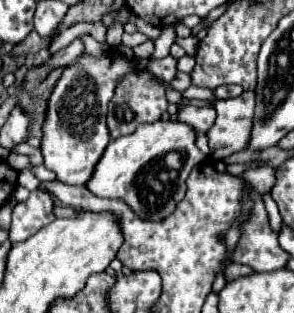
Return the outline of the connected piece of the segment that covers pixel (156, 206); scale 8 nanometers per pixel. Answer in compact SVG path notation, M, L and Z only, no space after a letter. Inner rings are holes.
M155 121L137 127L131 135L127 137L117 137L107 145L103 151L101 159L97 161L97 167L93 169L93 179L85 183L85 187L101 197L101 199L121 199L125 201L137 217L141 219L165 219L171 215L177 207L177 203L185 197L185 179L189 177L191 169L195 163L201 163L205 155L195 147L195 131L179 121ZM177 151L181 155L181 169L179 171L169 171L163 163L165 155ZM145 171L157 171L157 177L165 185L165 193L157 195L143 183L143 173Z

